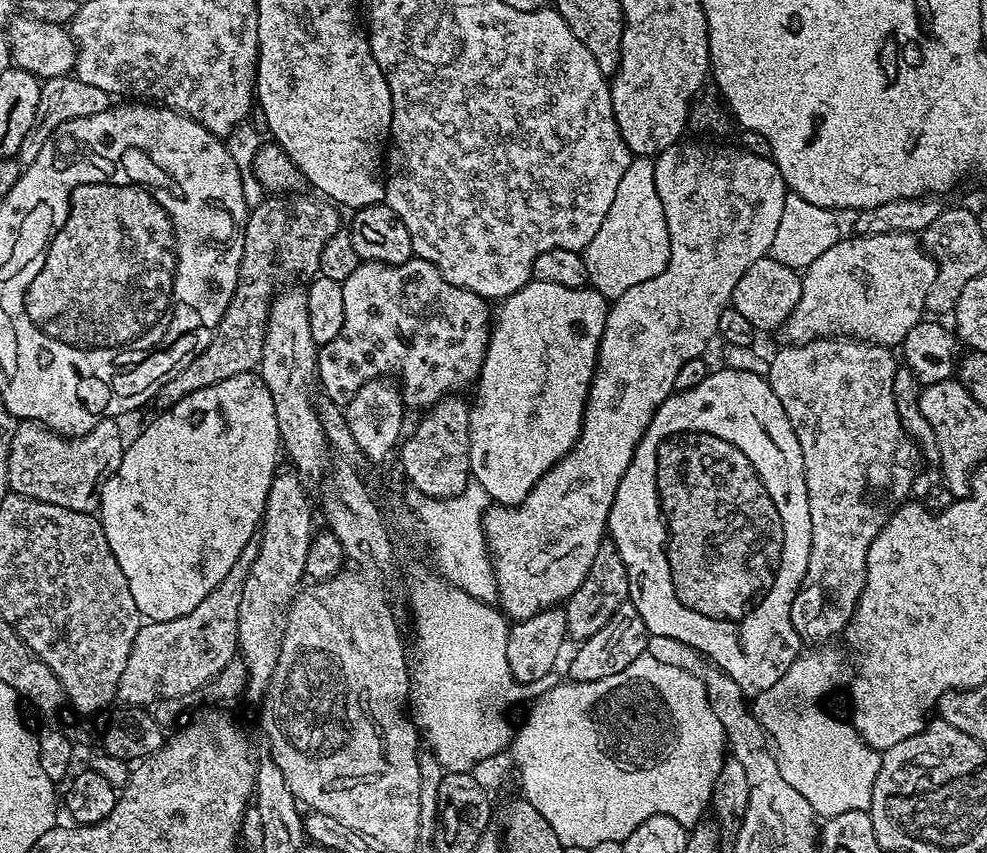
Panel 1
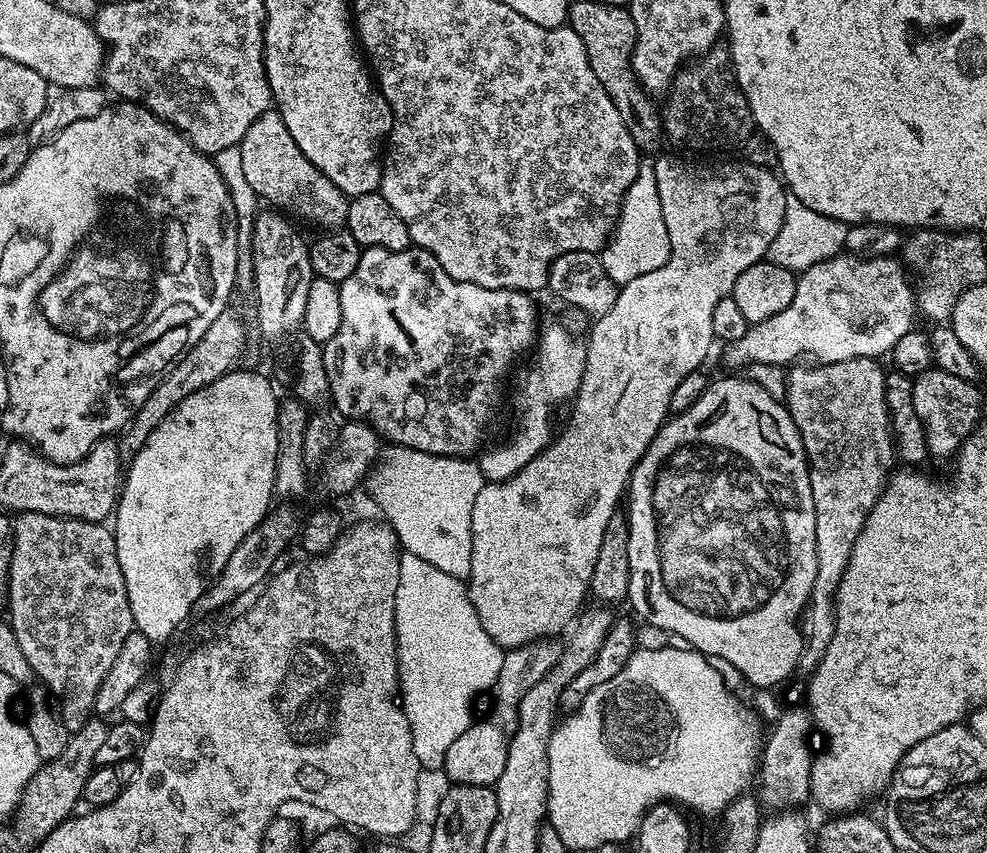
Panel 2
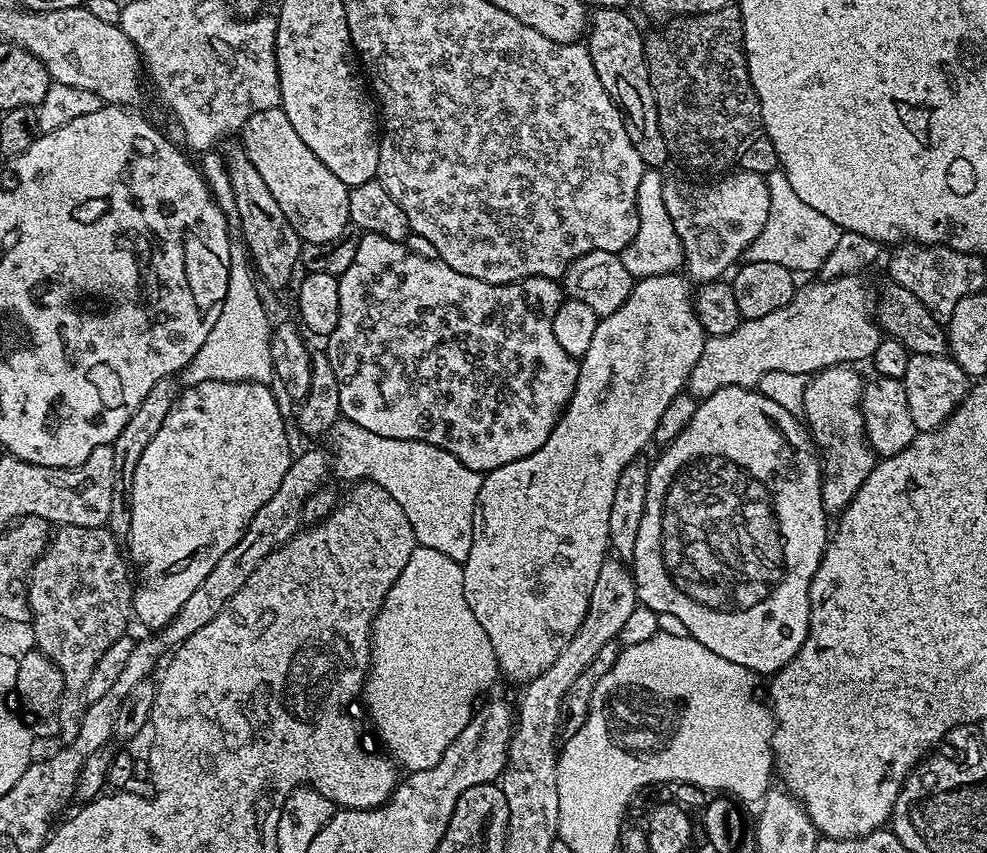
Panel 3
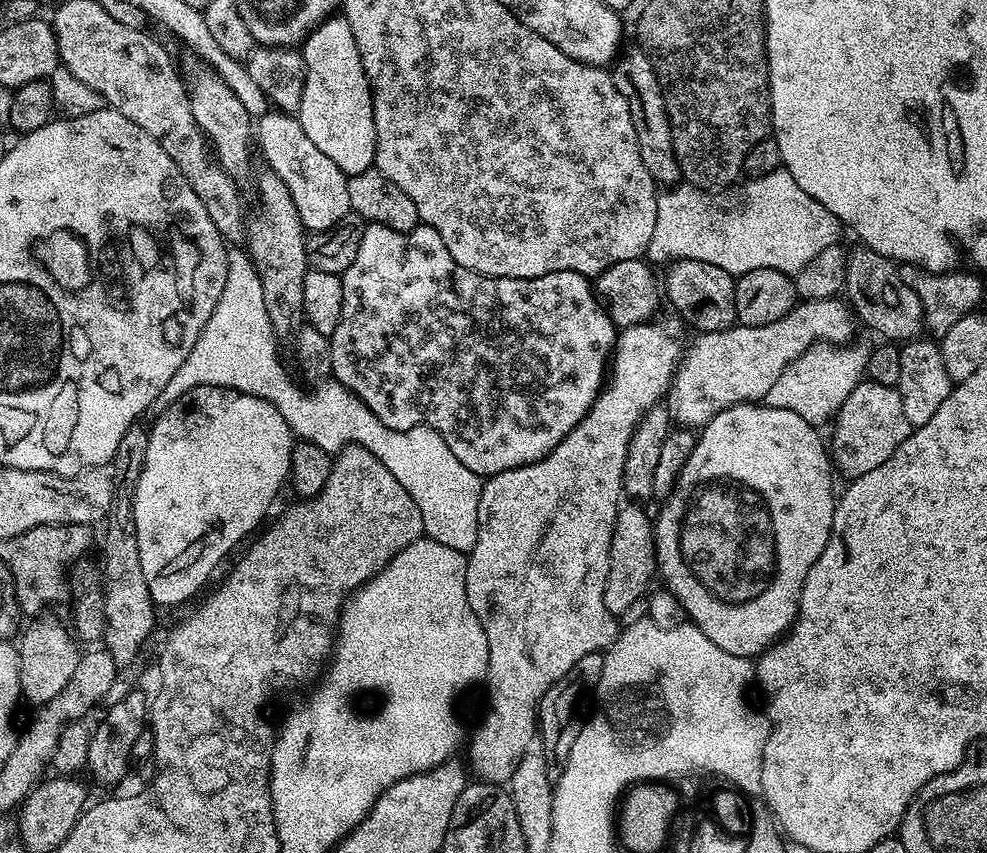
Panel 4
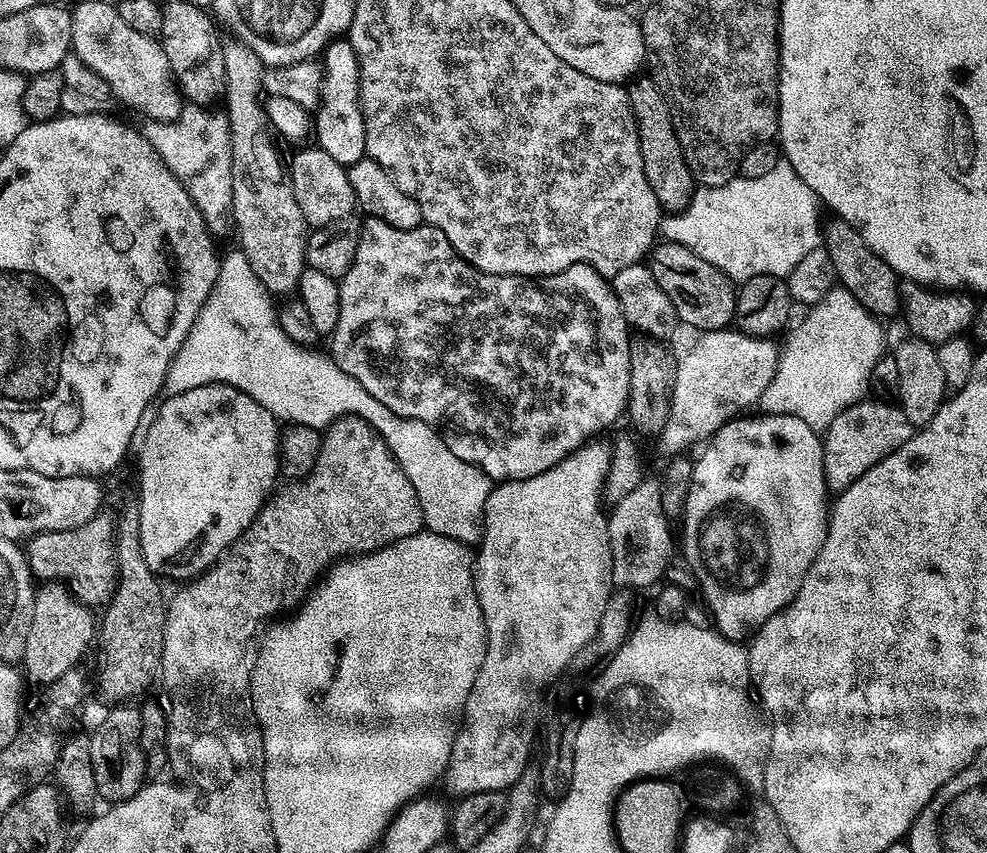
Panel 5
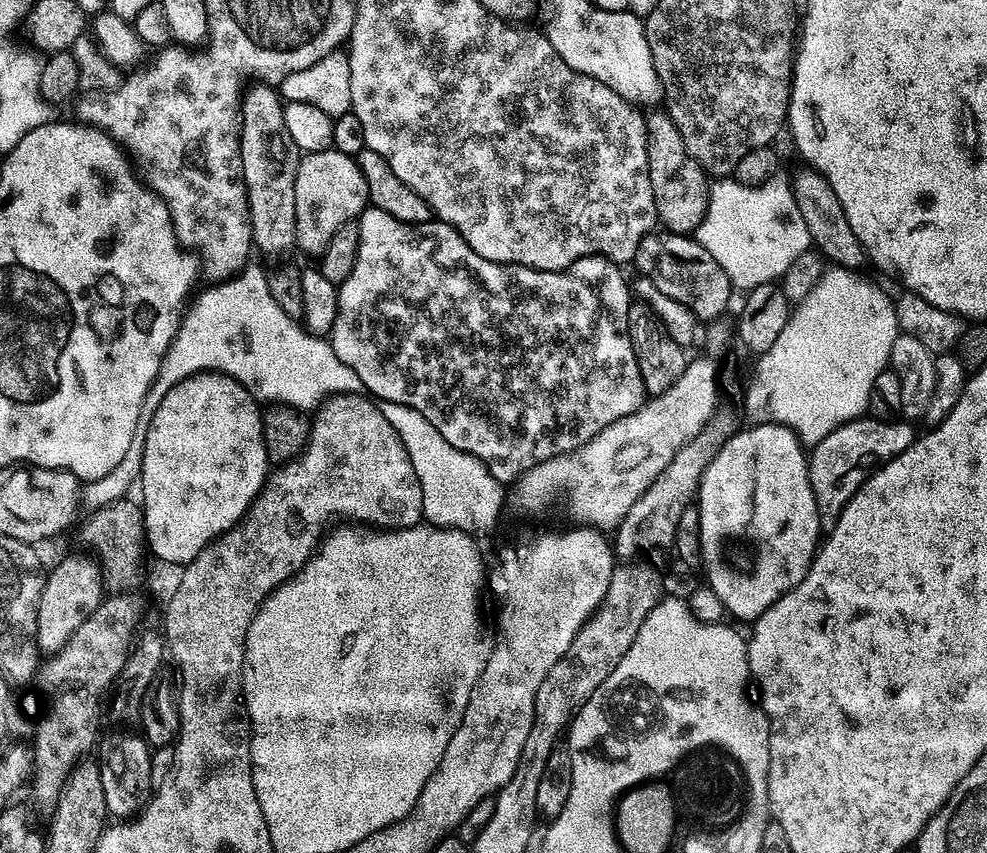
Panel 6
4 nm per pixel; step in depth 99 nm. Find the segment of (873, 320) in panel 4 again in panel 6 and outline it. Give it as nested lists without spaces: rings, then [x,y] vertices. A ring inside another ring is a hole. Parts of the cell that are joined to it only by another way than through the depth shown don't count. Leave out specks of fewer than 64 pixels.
[[[807,166],[791,177],[792,193],[798,202],[798,210],[802,210],[802,218],[806,218],[806,230],[810,230],[810,238],[815,251],[838,268],[863,269],[866,264],[864,247],[858,242],[854,230],[850,230],[850,222],[846,222],[846,210],[838,202],[838,194],[830,186],[830,182],[822,173]]]

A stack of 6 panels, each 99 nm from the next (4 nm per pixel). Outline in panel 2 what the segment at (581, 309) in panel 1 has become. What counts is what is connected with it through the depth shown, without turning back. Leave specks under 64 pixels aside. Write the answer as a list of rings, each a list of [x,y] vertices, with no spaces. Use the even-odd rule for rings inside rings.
[[[562,325],[541,327],[538,332],[538,347],[531,356],[532,361],[521,374],[520,385],[512,396],[512,404],[516,407],[516,425],[512,428],[512,437],[505,444],[485,447],[479,453],[478,463],[485,481],[510,479],[518,474],[518,470],[522,470],[522,466],[526,466],[526,462],[530,462],[543,448],[548,447],[554,439],[554,428],[552,432],[552,424],[548,421],[548,407],[560,404],[563,400],[571,401],[580,388],[582,374],[586,370],[586,347],[583,343],[575,344],[571,334]]]

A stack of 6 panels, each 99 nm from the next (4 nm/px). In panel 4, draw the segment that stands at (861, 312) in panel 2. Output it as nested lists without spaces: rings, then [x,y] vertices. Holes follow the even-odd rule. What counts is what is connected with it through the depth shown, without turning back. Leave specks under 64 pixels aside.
[[[833,298],[797,303],[796,307],[790,310],[790,314],[778,318],[778,322],[770,322],[770,326],[751,328],[742,324],[721,332],[699,333],[695,337],[697,340],[693,344],[687,345],[681,364],[676,370],[674,381],[675,419],[684,426],[703,426],[709,424],[719,412],[730,406],[763,401],[767,397],[770,386],[774,386],[774,382],[778,382],[782,370],[786,370],[786,366],[790,366],[790,362],[798,359],[806,349],[821,342],[837,346],[847,345],[853,339],[852,331],[855,328],[858,328],[858,324],[854,319],[851,307],[843,299]]]

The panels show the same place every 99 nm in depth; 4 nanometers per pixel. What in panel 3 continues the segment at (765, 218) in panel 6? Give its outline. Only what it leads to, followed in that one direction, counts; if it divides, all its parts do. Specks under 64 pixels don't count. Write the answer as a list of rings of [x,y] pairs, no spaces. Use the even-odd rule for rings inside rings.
[[[645,170],[642,182],[638,182],[638,234],[619,253],[620,261],[630,270],[633,278],[661,276],[667,272],[676,272],[684,264],[684,247],[680,245],[678,234],[674,230],[674,222],[666,212],[664,201],[665,181],[660,180],[661,173],[656,170]],[[784,171],[771,172],[766,179],[770,190],[770,218],[766,218],[762,234],[758,234],[758,238],[754,238],[748,247],[747,262],[774,262],[778,266],[786,266],[794,274],[819,273],[822,262],[826,262],[827,256],[834,251],[842,229],[830,222],[826,214],[802,202]]]

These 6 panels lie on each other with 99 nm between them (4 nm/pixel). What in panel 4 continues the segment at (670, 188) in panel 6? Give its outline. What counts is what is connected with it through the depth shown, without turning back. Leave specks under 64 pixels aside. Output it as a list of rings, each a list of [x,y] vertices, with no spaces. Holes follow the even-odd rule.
[[[639,50],[626,52],[619,57],[618,62],[611,65],[610,71],[614,86],[628,100],[630,118],[634,122],[634,134],[638,138],[638,150],[642,154],[642,166],[646,166],[646,170],[657,185],[679,185],[682,180],[680,167],[674,154],[668,111],[664,105],[664,95],[660,92],[660,83],[654,74],[654,66],[650,66],[644,52]]]

